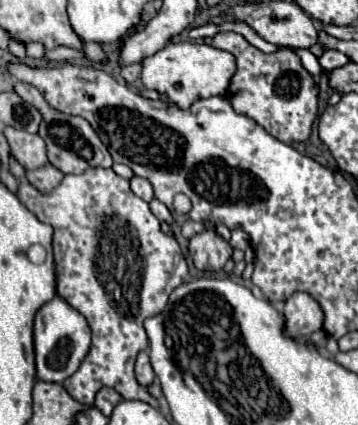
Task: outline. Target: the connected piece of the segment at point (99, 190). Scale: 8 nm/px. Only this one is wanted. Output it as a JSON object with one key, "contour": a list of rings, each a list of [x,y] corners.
{"contour":[[[88,168],[84,174],[78,174],[78,176],[76,176],[76,174],[66,174],[64,180],[62,180],[62,184],[60,184],[58,188],[54,188],[50,194],[40,194],[34,186],[30,186],[28,182],[22,182],[22,184],[20,184],[20,190],[18,190],[18,200],[20,200],[40,222],[46,222],[46,224],[50,224],[50,226],[54,228],[54,242],[52,242],[52,246],[54,246],[54,266],[56,266],[56,294],[58,294],[60,298],[64,298],[72,308],[76,308],[76,310],[88,320],[88,324],[90,324],[90,328],[92,328],[90,352],[88,352],[86,358],[82,360],[80,368],[78,368],[70,378],[66,378],[66,380],[62,382],[62,386],[66,388],[66,392],[68,392],[76,402],[90,406],[90,404],[94,402],[94,394],[96,394],[102,386],[110,386],[110,388],[118,390],[118,392],[122,394],[122,398],[126,398],[126,400],[142,400],[142,402],[148,402],[148,404],[154,406],[154,408],[160,408],[158,400],[152,398],[152,396],[148,394],[148,390],[146,390],[144,386],[140,386],[138,380],[134,378],[134,360],[136,360],[136,356],[138,356],[140,350],[146,350],[146,348],[148,348],[148,336],[146,336],[146,330],[144,330],[142,322],[144,322],[146,318],[150,318],[150,316],[160,314],[160,310],[164,310],[164,306],[166,306],[166,302],[168,302],[170,292],[172,292],[174,288],[178,288],[182,282],[186,282],[186,278],[188,278],[188,266],[186,266],[186,260],[184,260],[184,256],[182,256],[182,252],[180,252],[180,246],[178,246],[176,238],[174,238],[174,236],[168,236],[168,234],[164,234],[164,232],[160,230],[160,222],[158,222],[158,218],[150,212],[148,202],[144,202],[142,198],[138,198],[138,196],[130,190],[128,180],[120,178],[112,168]]]}

